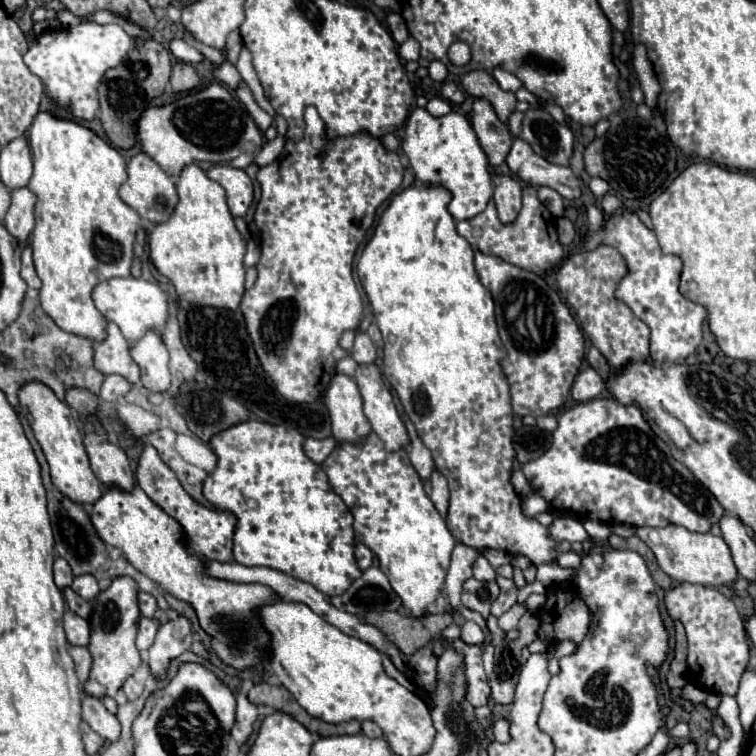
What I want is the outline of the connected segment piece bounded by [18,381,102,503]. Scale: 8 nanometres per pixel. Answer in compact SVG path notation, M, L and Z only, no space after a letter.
M40 381L24 383L24 387L20 387L18 391L18 399L18 411L30 423L34 437L46 455L52 483L56 485L56 489L70 497L74 503L94 503L102 495L102 485L90 469L88 455L82 443L82 431L78 429L76 411L72 411L72 407L68 407L64 401L60 401L54 391Z

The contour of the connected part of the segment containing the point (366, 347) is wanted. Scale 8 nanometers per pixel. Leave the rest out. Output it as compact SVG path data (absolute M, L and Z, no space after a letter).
M356 329L356 339L354 339L354 347L352 347L352 357L356 363L372 363L376 359L378 351L374 347L374 343L370 341L368 333Z

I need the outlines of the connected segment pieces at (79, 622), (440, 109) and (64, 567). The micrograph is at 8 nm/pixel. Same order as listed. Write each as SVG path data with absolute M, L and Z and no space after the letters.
M74 611L64 613L64 631L70 645L88 645L90 639L90 625L86 619L80 619Z
M436 97L436 99L430 99L428 101L428 105L426 105L426 109L434 115L434 117L440 117L440 115L446 115L446 113L450 113L450 105L444 101L444 99L440 99L440 97Z
M56 557L56 561L54 561L54 581L56 581L56 585L60 589L64 589L64 587L72 585L72 579L74 579L74 575L72 575L72 569L68 567L68 561Z

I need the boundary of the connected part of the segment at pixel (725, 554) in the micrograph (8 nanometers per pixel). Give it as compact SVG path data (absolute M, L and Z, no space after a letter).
M666 525L660 529L640 527L636 535L652 549L658 567L670 575L676 583L698 583L698 585L732 585L736 581L736 565L732 561L730 549L722 537L712 533L692 533L680 525Z

